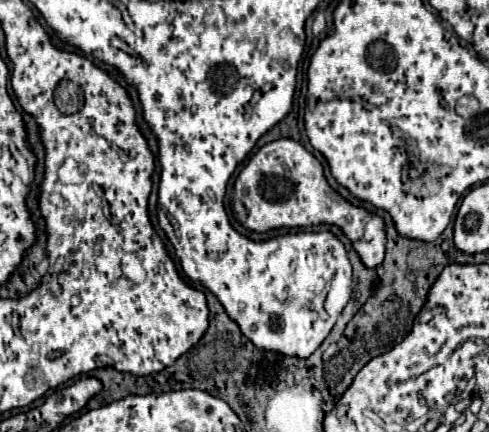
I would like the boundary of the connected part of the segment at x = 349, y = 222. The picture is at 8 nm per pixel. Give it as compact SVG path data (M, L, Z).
M282 137L258 149L234 183L234 197L246 207L246 227L250 231L270 231L280 227L306 227L318 223L338 225L352 241L366 267L378 267L384 259L386 231L384 219L364 207L352 205L334 191L322 171L322 163L298 141Z

